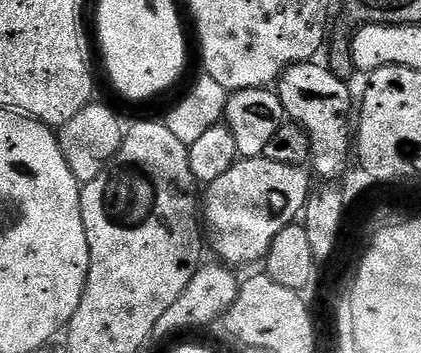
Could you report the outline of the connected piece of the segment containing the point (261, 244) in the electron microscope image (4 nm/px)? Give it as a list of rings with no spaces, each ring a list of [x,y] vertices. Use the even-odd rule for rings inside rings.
[[[244,157],[238,159],[226,174],[215,182],[206,185],[201,200],[203,228],[209,247],[213,248],[222,263],[233,268],[245,264],[257,263],[264,259],[269,252],[271,242],[278,236],[279,231],[294,223],[305,209],[312,189],[310,169],[306,165],[288,166],[286,163],[272,162],[265,157]]]

